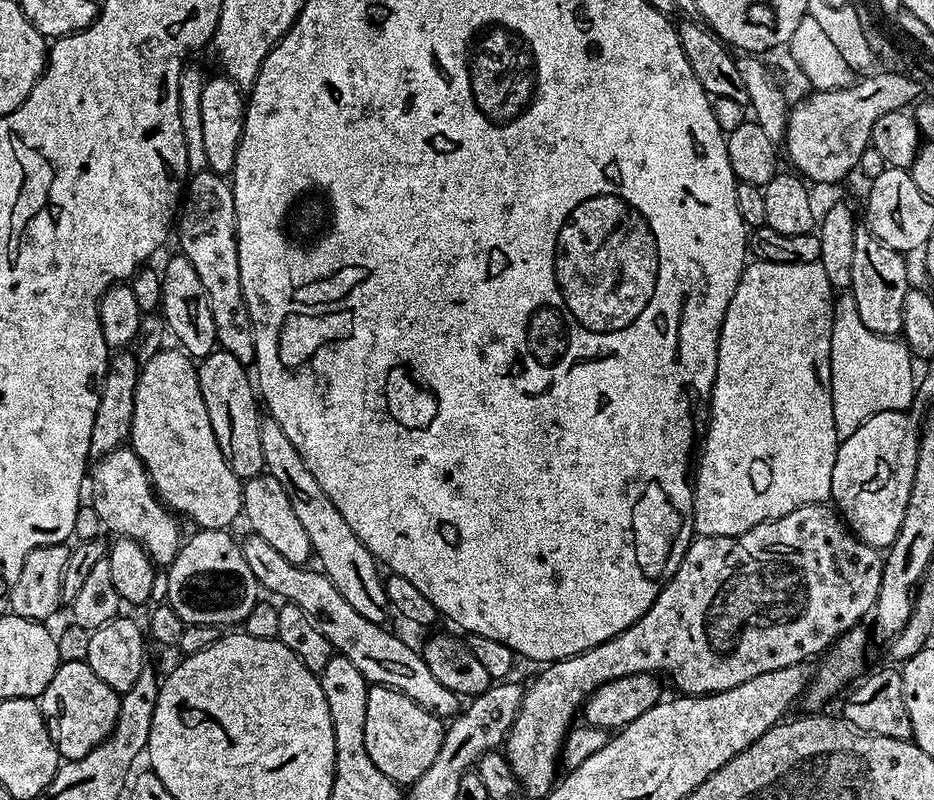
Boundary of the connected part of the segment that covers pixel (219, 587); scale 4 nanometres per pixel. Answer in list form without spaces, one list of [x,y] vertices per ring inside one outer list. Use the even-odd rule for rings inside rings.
[[[200,528],[192,537],[185,539],[180,545],[180,553],[174,558],[174,562],[167,565],[166,572],[168,572],[168,596],[166,596],[166,603],[172,607],[178,614],[178,618],[184,620],[185,625],[189,624],[215,624],[217,626],[225,626],[224,624],[236,624],[232,626],[243,625],[246,614],[250,614],[250,610],[254,610],[257,600],[261,599],[262,589],[260,584],[254,578],[254,574],[250,570],[250,566],[246,566],[246,558],[242,554],[238,540],[231,536],[231,531],[222,528]]]

